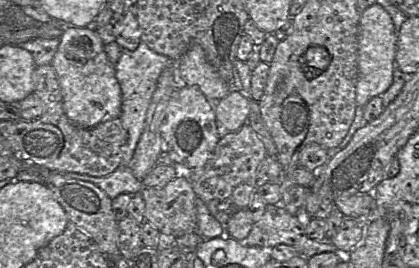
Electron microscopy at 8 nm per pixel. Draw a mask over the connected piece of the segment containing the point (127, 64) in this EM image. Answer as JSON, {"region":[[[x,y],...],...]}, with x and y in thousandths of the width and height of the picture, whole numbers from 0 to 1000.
{"region":[[[339,153],[322,187],[313,190],[294,179],[286,216],[272,239],[272,250],[274,280],[291,343],[291,410],[284,444],[305,496],[305,526],[291,549],[289,616],[310,619],[310,601],[341,489],[351,410],[382,276],[389,261],[411,254],[415,291],[422,287],[422,310],[434,302],[434,295],[425,284],[422,235],[418,224],[365,190]]]}

